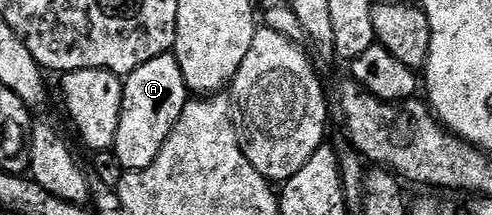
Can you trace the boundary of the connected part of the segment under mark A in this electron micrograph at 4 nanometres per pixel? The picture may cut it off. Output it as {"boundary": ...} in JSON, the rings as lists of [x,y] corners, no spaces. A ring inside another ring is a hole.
{"boundary":[[[171,53],[157,55],[157,59],[149,59],[149,63],[145,63],[134,69],[132,73],[126,74],[123,83],[121,123],[117,127],[117,139],[113,150],[113,156],[124,165],[122,167],[124,170],[144,169],[149,167],[149,163],[153,163],[153,159],[157,159],[165,139],[169,139],[169,135],[175,130],[177,119],[181,119],[181,111],[187,106],[188,100],[189,90],[181,75],[181,67]]]}

